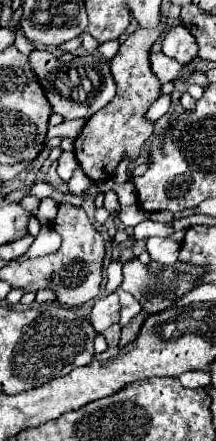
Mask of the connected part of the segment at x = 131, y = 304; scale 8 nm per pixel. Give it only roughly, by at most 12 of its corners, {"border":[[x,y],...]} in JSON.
{"border":[[130,293],[120,295],[120,325],[124,327],[142,305]]}

